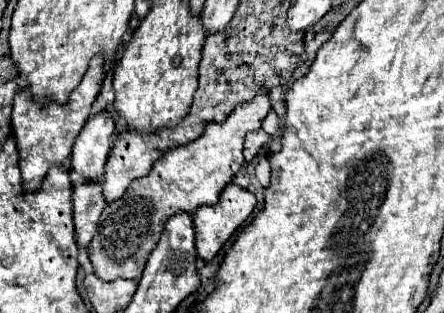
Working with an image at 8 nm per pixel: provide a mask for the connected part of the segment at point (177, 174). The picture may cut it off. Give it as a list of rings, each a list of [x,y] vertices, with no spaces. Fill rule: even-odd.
[[[267,94],[255,96],[255,100],[251,104],[241,104],[239,108],[235,108],[231,112],[231,116],[223,122],[223,124],[207,124],[203,138],[187,144],[187,146],[179,146],[173,148],[171,152],[167,152],[167,156],[163,156],[163,160],[157,160],[153,170],[149,172],[149,176],[137,178],[129,184],[127,192],[123,194],[123,198],[119,198],[117,202],[109,204],[103,210],[103,216],[99,218],[99,228],[89,244],[89,260],[95,268],[95,274],[107,282],[113,282],[117,278],[129,278],[129,280],[139,280],[143,274],[143,268],[147,264],[149,254],[153,252],[161,230],[165,226],[165,222],[179,214],[179,212],[195,212],[199,206],[213,206],[217,204],[217,198],[221,194],[221,190],[233,180],[233,176],[243,168],[245,160],[243,160],[243,142],[245,136],[249,132],[255,132],[261,128],[263,118],[269,114],[271,110],[271,102]]]

